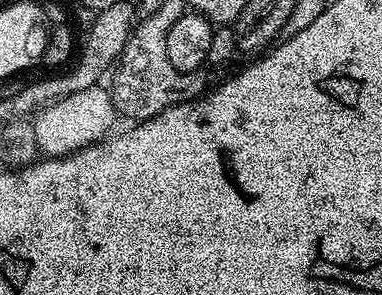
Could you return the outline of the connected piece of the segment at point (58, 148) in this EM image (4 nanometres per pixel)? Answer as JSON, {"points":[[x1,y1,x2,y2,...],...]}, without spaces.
{"points":[[100,84,40,109,32,120,37,148,48,158,61,158,102,141,110,134,114,121,117,121,117,114,112,94]]}

